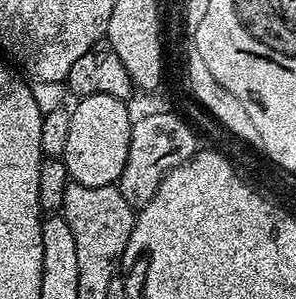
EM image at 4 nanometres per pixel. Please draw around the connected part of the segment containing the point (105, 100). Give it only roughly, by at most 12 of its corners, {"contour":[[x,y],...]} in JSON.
{"contour":[[115,96],[71,110],[63,155],[72,181],[112,186],[134,119]]}

